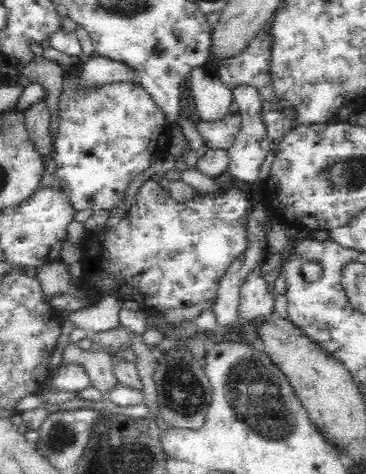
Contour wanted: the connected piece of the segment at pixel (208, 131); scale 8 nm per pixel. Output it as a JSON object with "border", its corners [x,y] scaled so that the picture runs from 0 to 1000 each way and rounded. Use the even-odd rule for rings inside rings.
{"border":[[[626,238],[607,251],[585,255],[546,251],[536,259],[536,276],[568,316],[623,316],[637,306],[656,270],[658,251],[650,238]]]}

